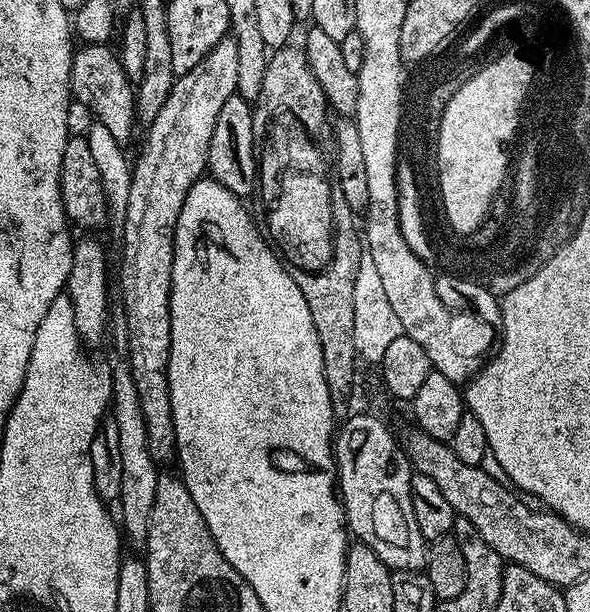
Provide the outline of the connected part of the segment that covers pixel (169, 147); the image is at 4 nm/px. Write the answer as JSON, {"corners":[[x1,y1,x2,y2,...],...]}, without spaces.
{"corners":[[226,37,219,41,219,45,215,45,215,49,211,49,211,53,207,53,207,57,203,57,203,61,199,61,199,65,195,65,195,69,191,69,187,73,176,76,173,81,173,88,167,97,167,101,163,101,163,109,159,109,159,113,154,117,153,122,148,124,147,131,149,133,145,137,145,148,141,151,141,156,135,159,132,164,133,176,131,177,131,197,127,197,127,217,123,226,120,228,121,239,125,244,121,247,121,303,125,306,123,317,127,321,127,329,129,330,129,354,127,362,131,369,131,377,135,381,135,389,139,393,139,405,143,409,143,421,147,421,147,445,151,457,158,461,164,459,172,460,174,458,177,442,175,441,175,421,171,417,171,393,169,392,169,358,171,357,171,269,173,268,173,242,175,241,175,225,179,221,179,213,183,209,183,201,187,201,187,193,198,179,206,174,209,166,209,150,211,149,211,133,215,133,215,117,219,117,219,112,223,110,223,104,227,101,227,97,237,94,237,82,239,81,239,45,231,37]]}

